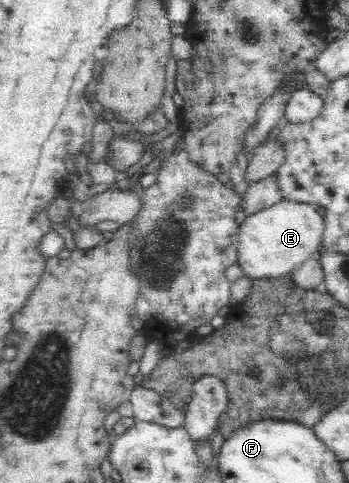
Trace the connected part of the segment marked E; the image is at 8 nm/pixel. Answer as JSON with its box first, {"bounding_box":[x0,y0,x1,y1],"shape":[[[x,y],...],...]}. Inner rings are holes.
{"bounding_box":[237,199,325,281],"shape":[[[282,199],[278,204],[247,215],[240,226],[237,265],[252,281],[260,277],[284,276],[303,261],[318,255],[325,221],[317,207]]]}

